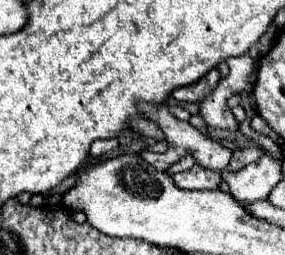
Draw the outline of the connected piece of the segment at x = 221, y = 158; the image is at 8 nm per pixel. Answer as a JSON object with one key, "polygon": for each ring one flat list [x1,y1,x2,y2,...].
{"polygon":[[138,102,138,110,140,110,142,118,146,118,146,120,150,120,150,122,154,122,154,124,160,126,160,130,164,132,166,142,168,142,168,150,166,150,164,154,152,154,152,152,142,154,142,158,144,158,148,164,152,164,154,168,158,168,158,170,168,170,168,168,170,168,178,158,182,158,184,154,192,154,200,166,210,168,210,170,224,170,224,168,228,166,228,162,230,162,230,158,232,158,232,150,220,146,218,142,208,140,208,138,202,136,190,122,182,122,182,120,174,118,174,116,168,112,166,104,154,106,154,104,146,104,146,102]]}

